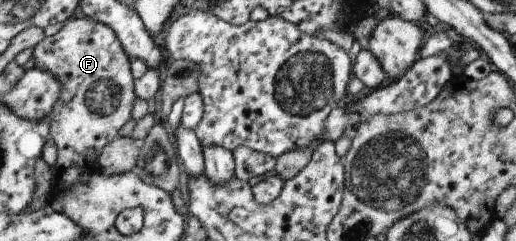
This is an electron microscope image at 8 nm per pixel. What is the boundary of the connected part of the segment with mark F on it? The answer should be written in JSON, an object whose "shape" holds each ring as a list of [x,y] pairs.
{"shape":[[[84,18],[66,20],[54,35],[44,36],[34,47],[29,65],[48,71],[60,81],[56,101],[50,110],[49,135],[56,147],[56,160],[51,167],[53,194],[75,185],[76,179],[92,172],[101,149],[107,142],[118,137],[118,129],[128,121],[134,103],[134,79],[130,71],[130,58],[122,49],[116,34],[99,21]]]}

